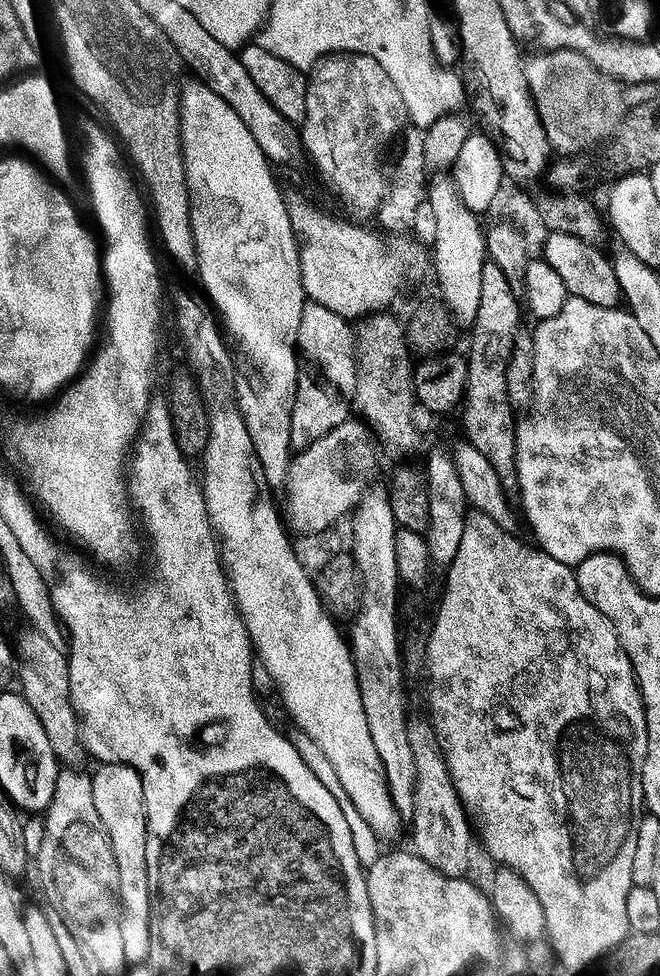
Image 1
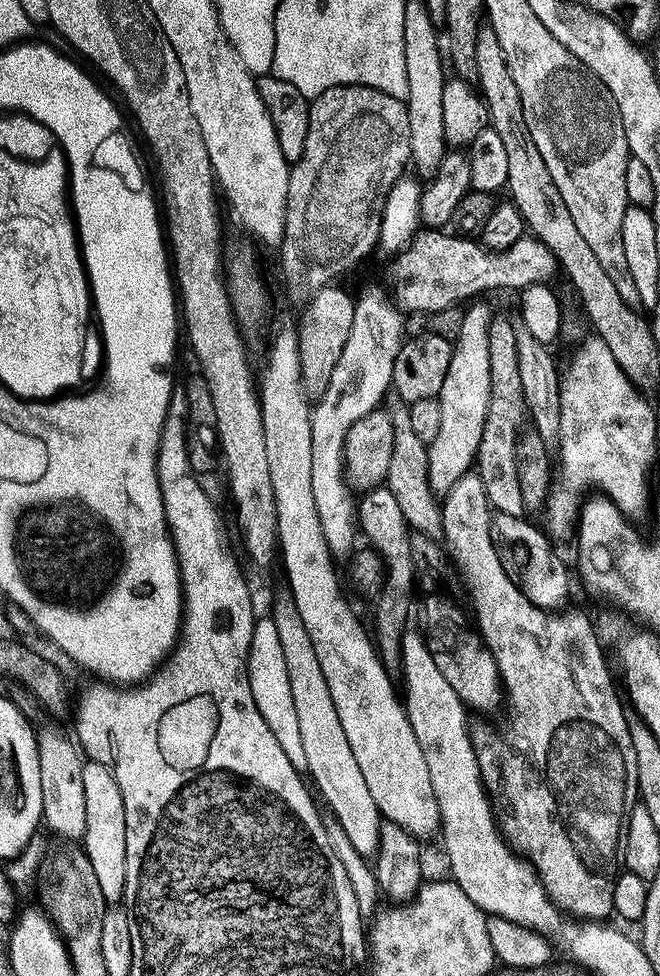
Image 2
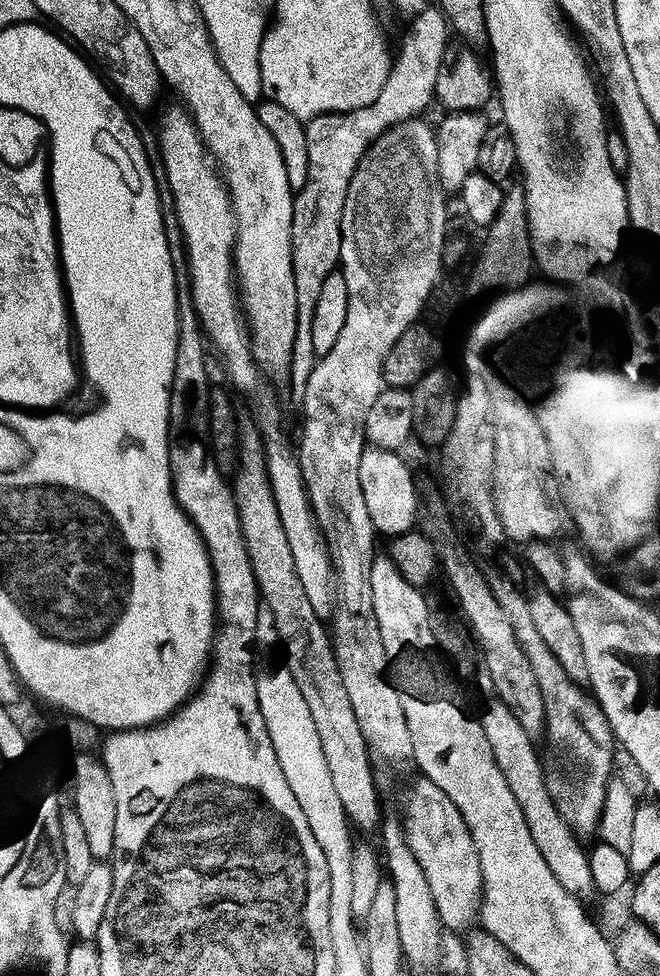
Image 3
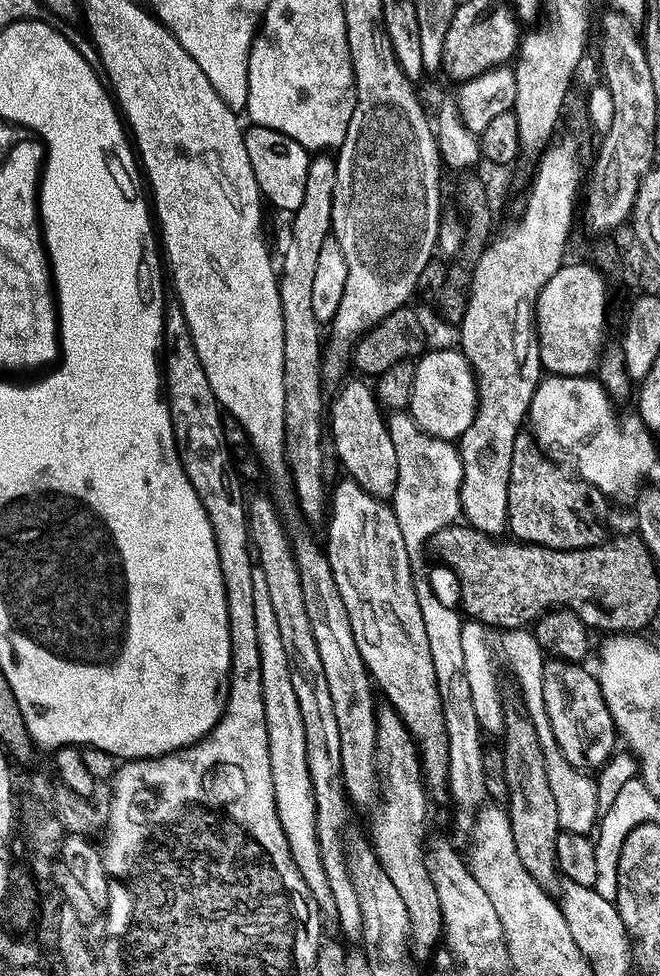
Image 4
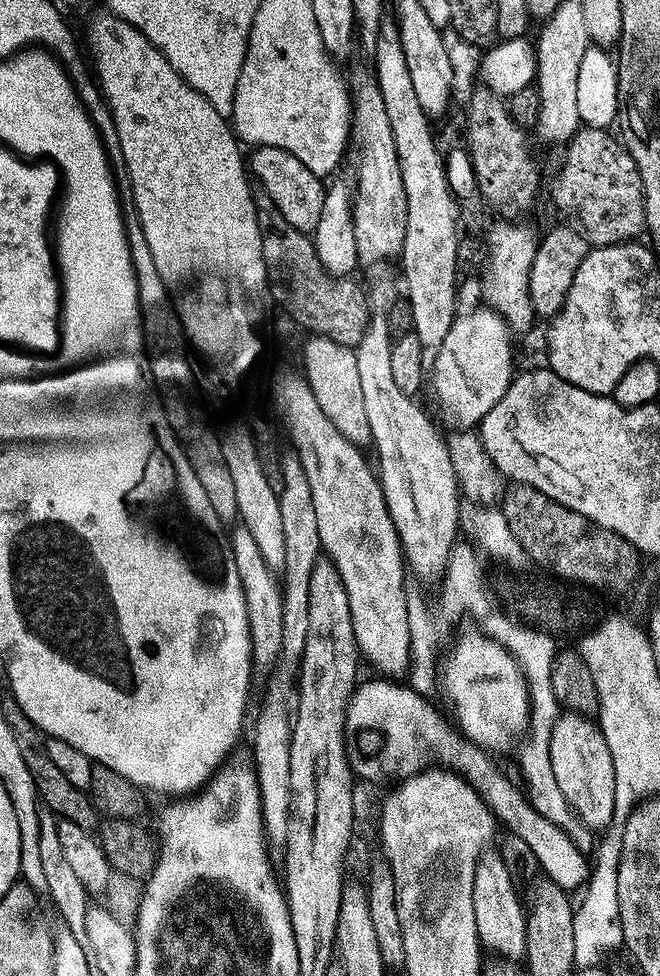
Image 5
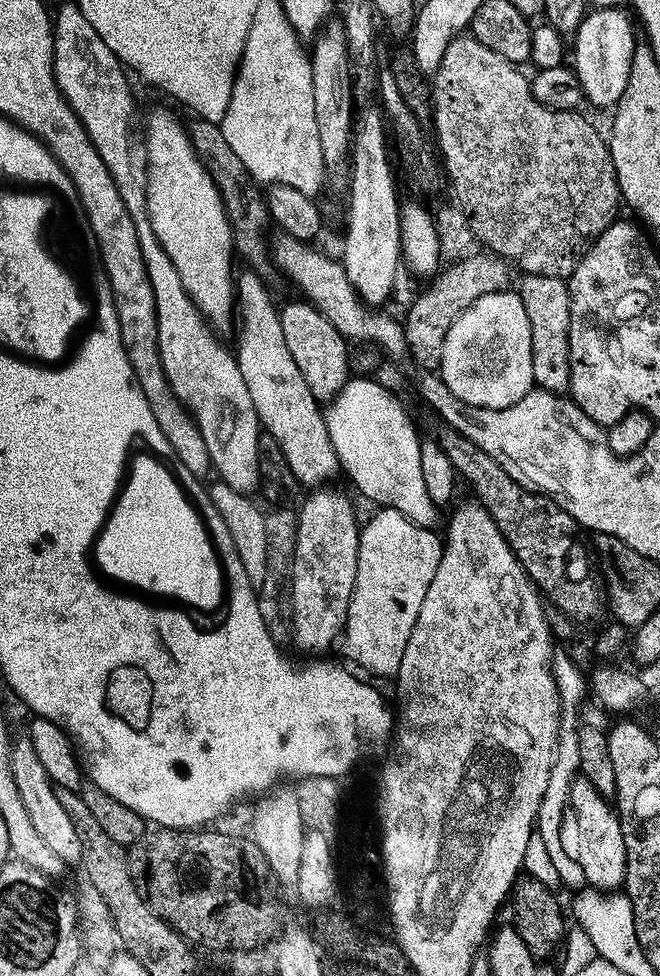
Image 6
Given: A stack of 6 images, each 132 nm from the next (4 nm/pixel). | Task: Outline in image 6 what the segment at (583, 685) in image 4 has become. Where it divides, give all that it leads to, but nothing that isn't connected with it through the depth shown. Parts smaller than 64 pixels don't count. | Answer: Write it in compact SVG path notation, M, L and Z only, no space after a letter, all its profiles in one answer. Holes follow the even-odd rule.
M585 778L575 779L570 786L567 812L561 828L564 850L582 866L586 885L605 890L616 890L623 885L628 867L620 817L613 805Z

